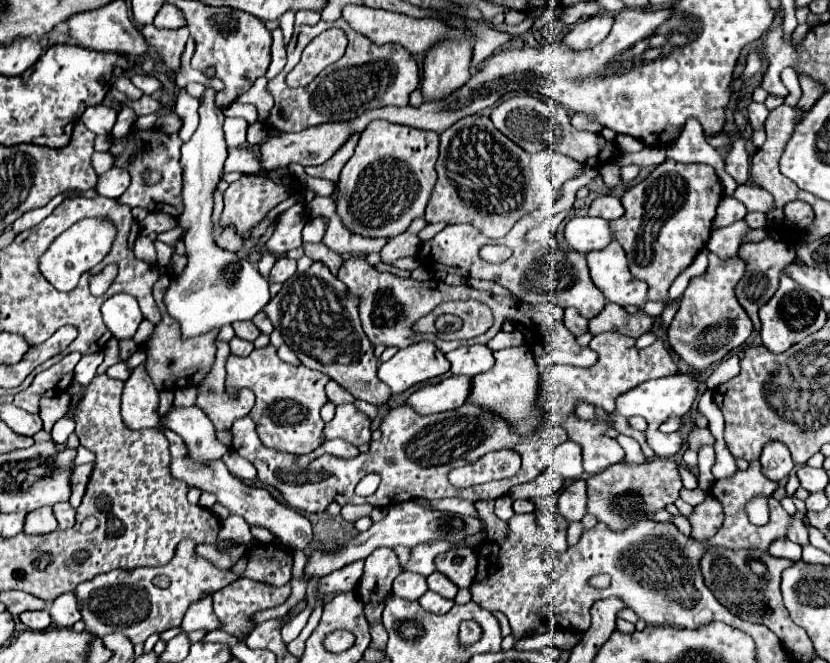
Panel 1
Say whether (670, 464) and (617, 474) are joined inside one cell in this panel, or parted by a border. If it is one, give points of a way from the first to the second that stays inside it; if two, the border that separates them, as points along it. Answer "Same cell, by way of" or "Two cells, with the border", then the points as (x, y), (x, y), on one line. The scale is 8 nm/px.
Same cell, by way of (641, 473)

